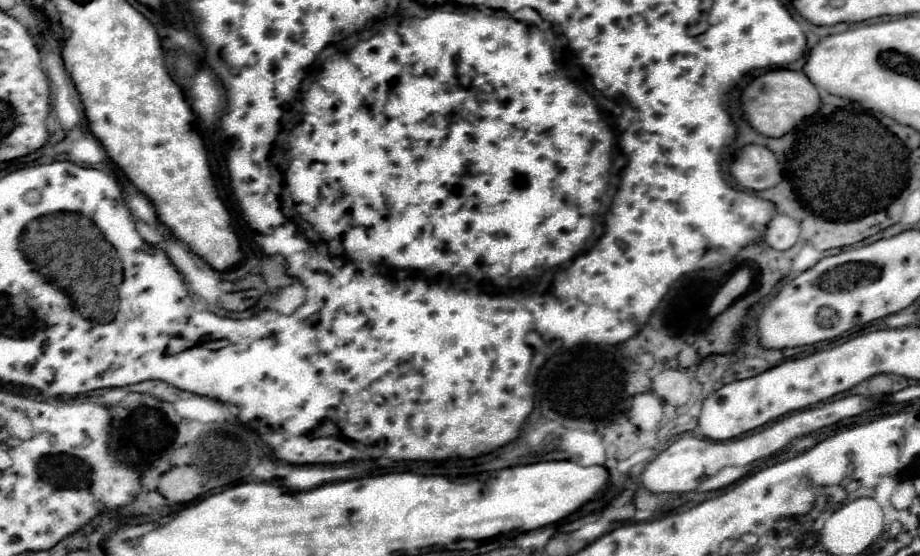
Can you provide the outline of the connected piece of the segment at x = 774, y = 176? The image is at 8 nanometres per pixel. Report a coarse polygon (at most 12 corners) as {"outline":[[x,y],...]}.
{"outline":[[745,146],[731,174],[747,190],[783,180],[777,156],[765,146]]}

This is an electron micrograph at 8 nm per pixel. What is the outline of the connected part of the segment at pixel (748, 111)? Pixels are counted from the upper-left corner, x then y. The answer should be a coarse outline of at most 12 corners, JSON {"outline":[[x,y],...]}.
{"outline":[[771,70],[741,96],[749,124],[785,136],[821,108],[805,72]]}

